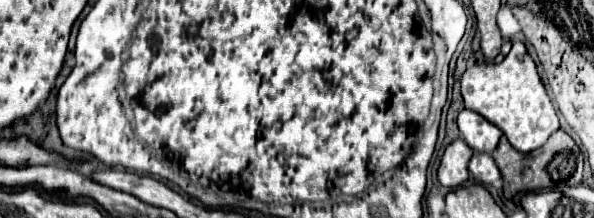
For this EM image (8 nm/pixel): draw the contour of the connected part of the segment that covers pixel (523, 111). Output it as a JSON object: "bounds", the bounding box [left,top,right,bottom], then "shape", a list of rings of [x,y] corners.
{"bounds":[462,42,558,152],"shape":[[[514,42],[510,54],[500,64],[468,66],[462,76],[462,96],[466,108],[496,124],[518,152],[532,152],[540,148],[558,128],[556,110],[538,76],[536,64],[522,42]]]}

